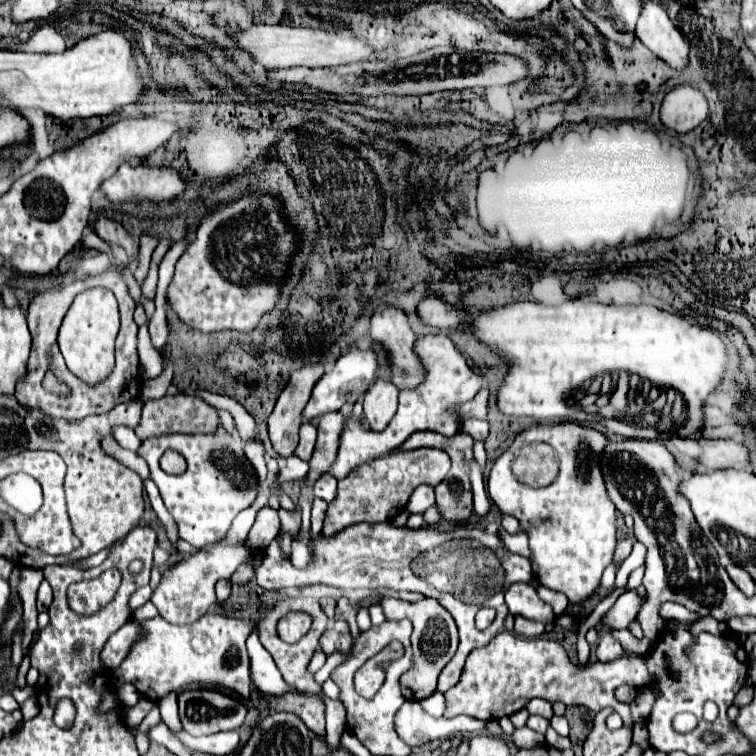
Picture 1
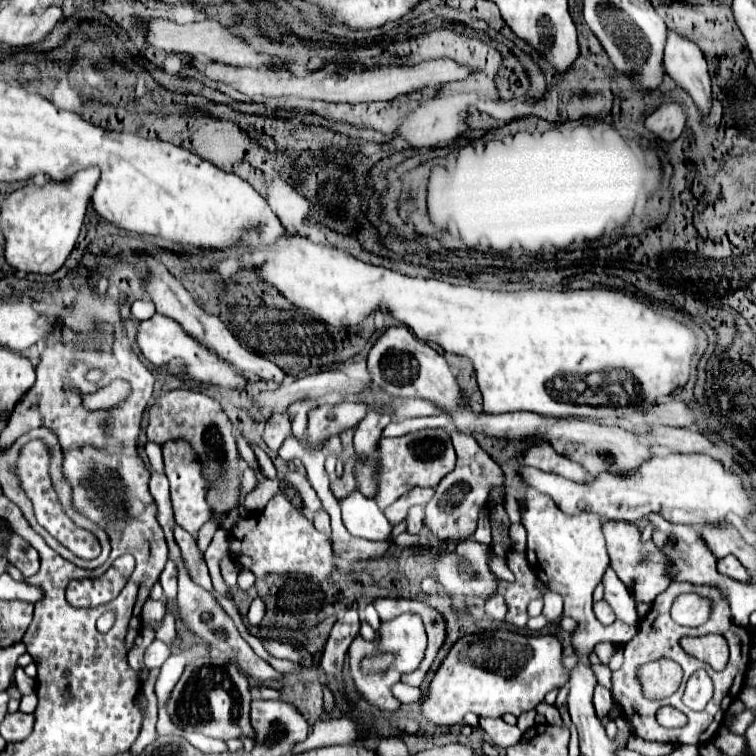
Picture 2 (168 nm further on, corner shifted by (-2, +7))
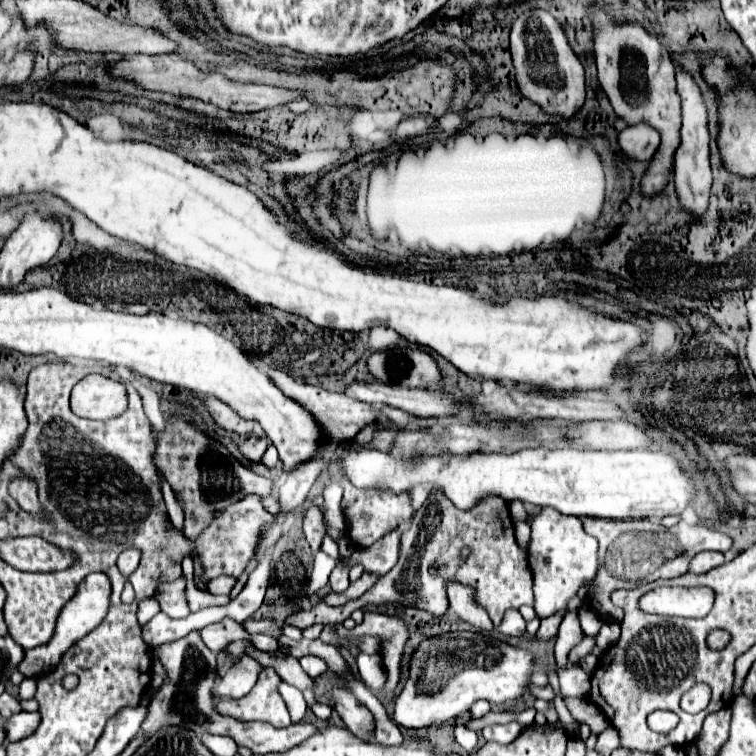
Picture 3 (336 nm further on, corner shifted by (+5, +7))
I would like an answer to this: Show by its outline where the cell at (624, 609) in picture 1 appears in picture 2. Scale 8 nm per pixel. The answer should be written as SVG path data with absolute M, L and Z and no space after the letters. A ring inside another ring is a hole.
M597 601L597 603L593 605L593 611L595 611L595 617L597 617L603 625L611 625L611 623L615 621L615 613L613 613L613 609L609 607L609 603L605 603L605 601Z

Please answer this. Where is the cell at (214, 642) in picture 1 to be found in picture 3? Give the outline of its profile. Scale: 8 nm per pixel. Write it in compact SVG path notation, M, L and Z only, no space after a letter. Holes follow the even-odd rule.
M154 597L142 599L140 605L138 605L138 623L146 625L158 611L160 611L160 605L158 605L158 601Z

